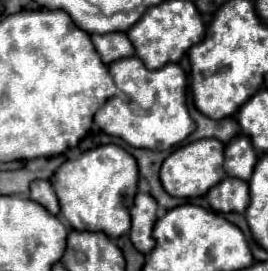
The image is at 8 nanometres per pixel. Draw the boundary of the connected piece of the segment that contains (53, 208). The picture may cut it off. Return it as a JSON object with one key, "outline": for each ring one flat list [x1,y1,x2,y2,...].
{"outline":[[37,179,31,183,31,199,41,203,51,215,59,215,59,199,47,179]]}

